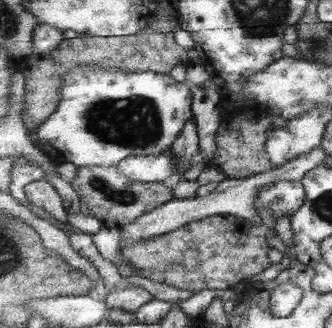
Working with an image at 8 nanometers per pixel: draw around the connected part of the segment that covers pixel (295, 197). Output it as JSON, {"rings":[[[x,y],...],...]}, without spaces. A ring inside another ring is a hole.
{"rings":[[[281,180],[278,187],[273,183],[266,186],[259,186],[259,194],[255,198],[255,210],[260,207],[267,207],[273,212],[273,218],[278,219],[283,215],[291,217],[295,212],[300,210],[306,200],[306,190],[301,181]]]}

